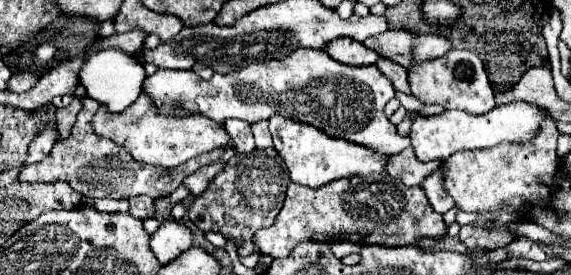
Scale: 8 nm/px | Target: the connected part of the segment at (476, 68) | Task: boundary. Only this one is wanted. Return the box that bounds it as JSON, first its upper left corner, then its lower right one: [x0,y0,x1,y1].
[408,49,496,113]

